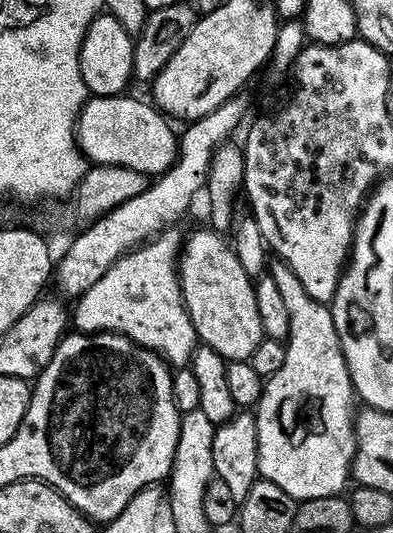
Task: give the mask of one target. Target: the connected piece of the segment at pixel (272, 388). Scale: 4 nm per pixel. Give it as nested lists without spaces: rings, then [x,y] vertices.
[[[272,260],[269,275],[276,280],[285,308],[289,311],[289,335],[285,342],[285,364],[279,368],[277,375],[266,378],[261,399],[253,409],[257,423],[259,477],[269,483],[277,483],[277,487],[281,487],[281,491],[294,497],[296,502],[333,497],[342,494],[348,488],[351,460],[355,457],[351,373],[347,370],[345,355],[330,308],[324,302],[311,298],[309,291],[301,287],[297,275],[289,271],[285,262]]]

